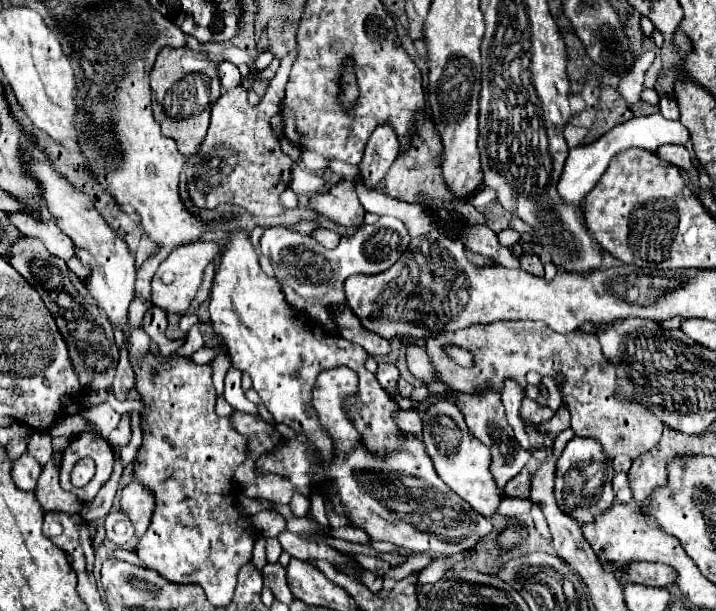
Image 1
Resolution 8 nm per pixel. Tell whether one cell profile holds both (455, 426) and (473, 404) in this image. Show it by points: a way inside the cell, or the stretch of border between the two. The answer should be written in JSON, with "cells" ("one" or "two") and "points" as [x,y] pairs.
{"cells":"two","points":[[446,397],[459,407],[471,433],[481,443],[484,443],[488,450],[491,450],[490,470],[495,481],[498,483],[499,489],[502,491]]}

